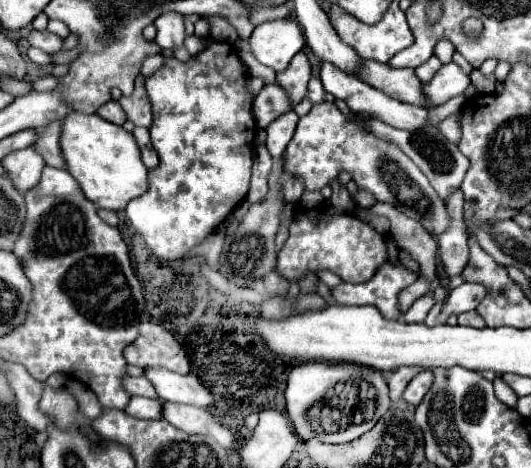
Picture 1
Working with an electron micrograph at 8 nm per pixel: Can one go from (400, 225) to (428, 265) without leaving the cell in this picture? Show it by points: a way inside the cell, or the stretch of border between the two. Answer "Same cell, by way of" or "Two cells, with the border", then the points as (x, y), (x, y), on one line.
Same cell, by way of (413, 246)

